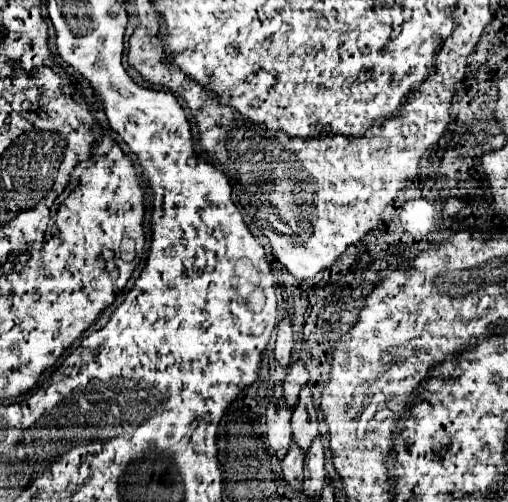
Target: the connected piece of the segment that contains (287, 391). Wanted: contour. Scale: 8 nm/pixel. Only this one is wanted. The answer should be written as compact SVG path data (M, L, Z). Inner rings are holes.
M297 360L295 364L289 366L287 378L285 378L285 382L283 382L283 398L287 400L287 406L289 406L291 410L295 410L297 400L299 400L299 392L301 392L301 388L303 388L307 382L309 382L309 374L307 374L305 366Z

